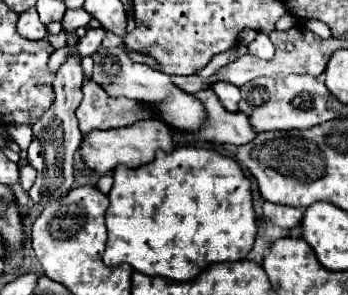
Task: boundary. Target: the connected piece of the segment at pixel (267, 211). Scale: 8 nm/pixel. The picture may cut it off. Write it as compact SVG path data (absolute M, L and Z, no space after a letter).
M264 202L262 206L264 210L264 216L276 224L276 226L282 226L282 228L294 228L300 224L300 218L304 214L304 210L300 208L292 208L292 206L280 206L280 204L272 204L272 202Z

